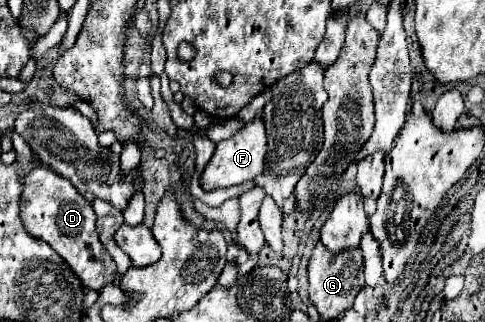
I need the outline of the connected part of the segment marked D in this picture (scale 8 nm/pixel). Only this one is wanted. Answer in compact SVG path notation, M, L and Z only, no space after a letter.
M47 165L35 167L23 181L21 219L31 235L47 241L69 263L69 267L73 267L87 289L99 291L101 287L113 283L117 267L105 245L99 241L95 227L97 215L91 203L73 187L73 183L69 183L69 179L57 175Z

